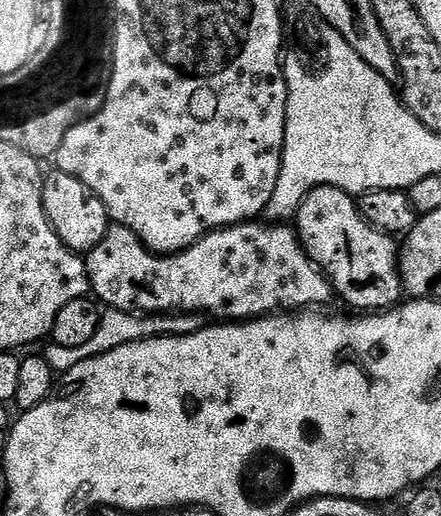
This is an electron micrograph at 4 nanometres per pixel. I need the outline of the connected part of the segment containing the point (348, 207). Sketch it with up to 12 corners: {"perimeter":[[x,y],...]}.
{"perimeter":[[315,186],[294,219],[308,259],[356,312],[402,298],[398,242],[357,199]]}

